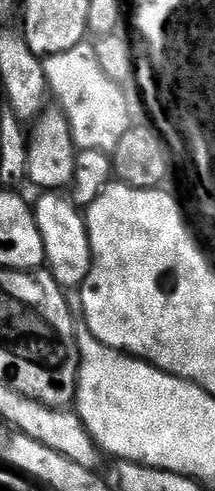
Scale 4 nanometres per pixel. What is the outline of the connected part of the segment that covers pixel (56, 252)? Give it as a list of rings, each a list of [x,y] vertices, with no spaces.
[[[44,192],[34,202],[38,232],[42,232],[44,260],[48,273],[54,276],[58,285],[72,292],[83,286],[92,267],[92,245],[88,239],[88,224],[85,215],[60,192]]]

